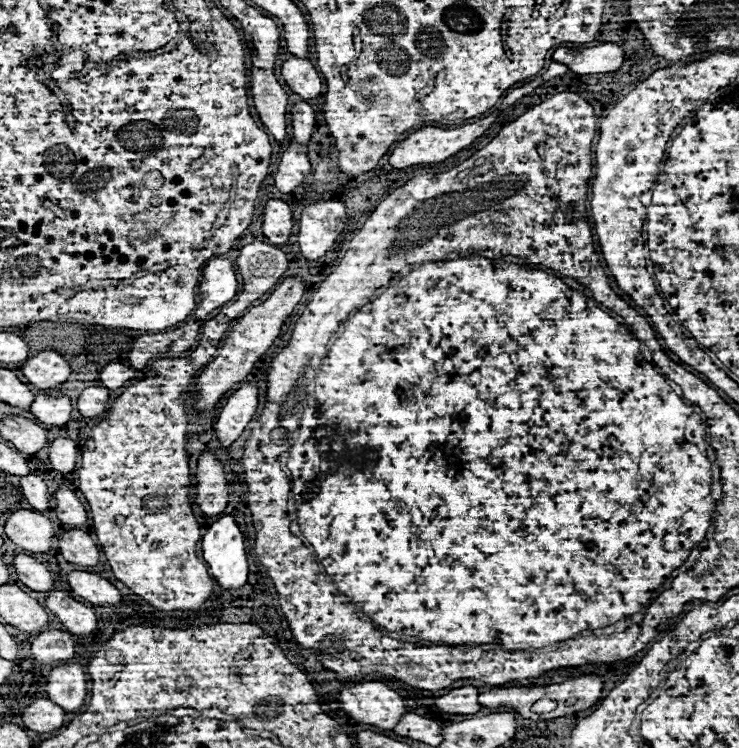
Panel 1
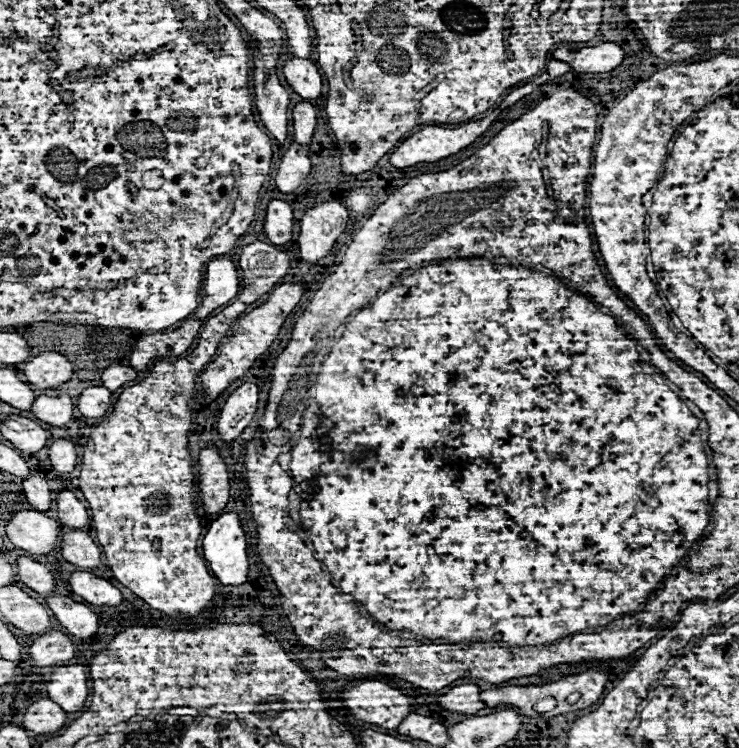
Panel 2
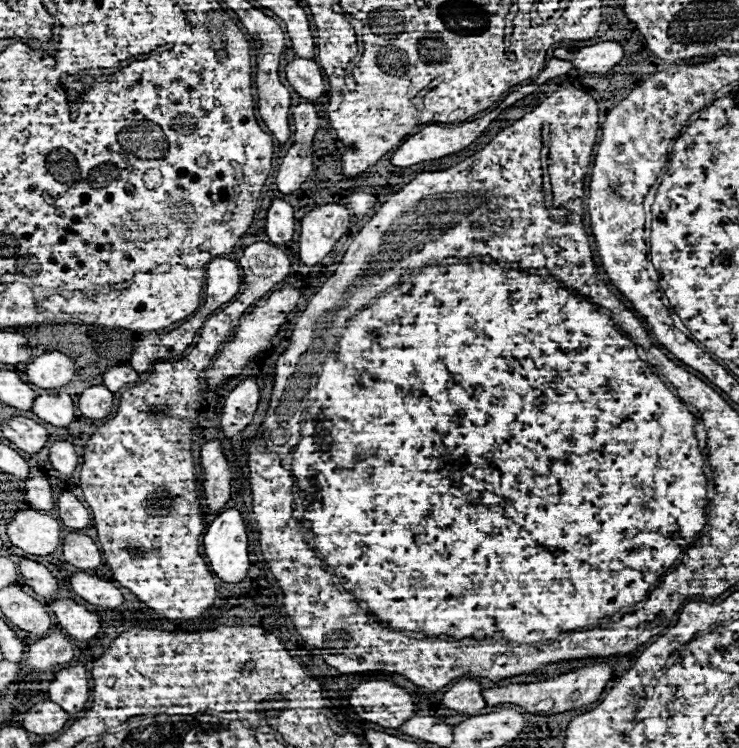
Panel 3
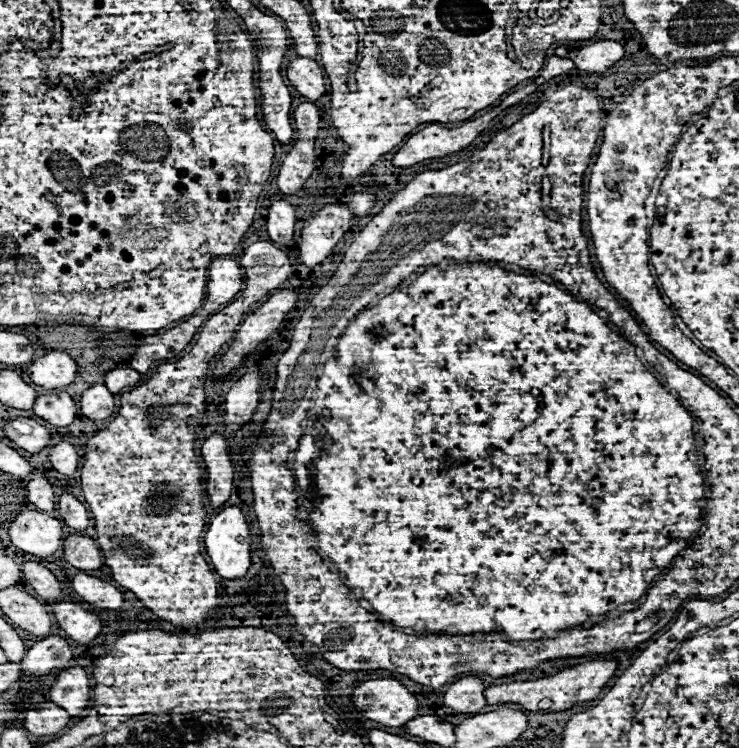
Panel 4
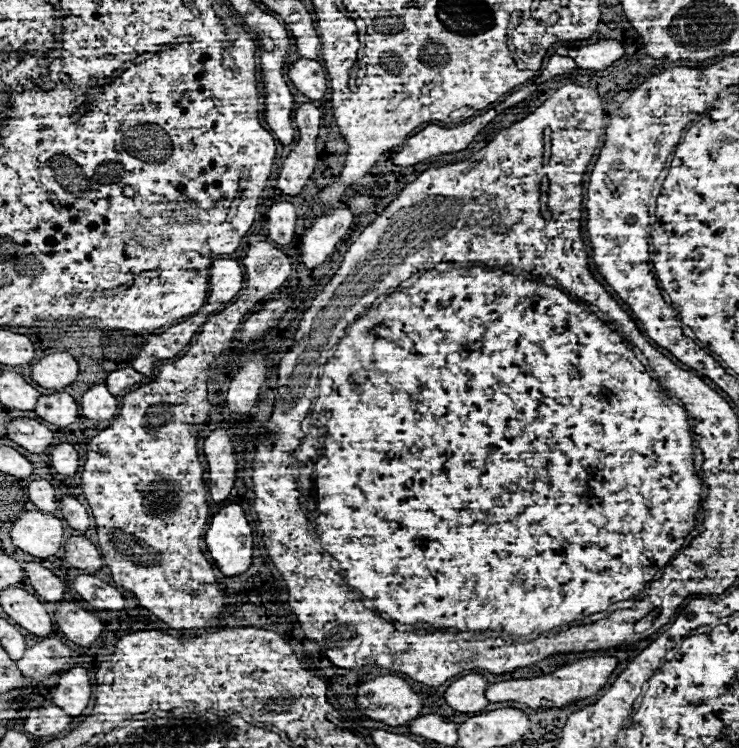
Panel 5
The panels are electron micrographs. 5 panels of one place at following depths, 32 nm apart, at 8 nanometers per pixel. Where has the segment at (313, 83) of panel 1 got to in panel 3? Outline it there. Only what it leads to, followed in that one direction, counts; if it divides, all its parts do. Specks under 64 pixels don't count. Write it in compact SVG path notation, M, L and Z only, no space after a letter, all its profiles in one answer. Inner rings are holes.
M294 58L284 68L290 86L308 100L316 100L324 92L324 78L320 66L308 58Z

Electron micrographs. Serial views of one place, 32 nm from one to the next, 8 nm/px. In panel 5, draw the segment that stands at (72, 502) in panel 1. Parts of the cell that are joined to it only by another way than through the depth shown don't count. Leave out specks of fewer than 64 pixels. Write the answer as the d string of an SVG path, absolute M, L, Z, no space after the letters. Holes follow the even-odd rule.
M62 496L60 502L60 510L62 516L66 520L66 524L78 532L86 532L90 526L90 516L86 512L86 508L74 498L74 496Z

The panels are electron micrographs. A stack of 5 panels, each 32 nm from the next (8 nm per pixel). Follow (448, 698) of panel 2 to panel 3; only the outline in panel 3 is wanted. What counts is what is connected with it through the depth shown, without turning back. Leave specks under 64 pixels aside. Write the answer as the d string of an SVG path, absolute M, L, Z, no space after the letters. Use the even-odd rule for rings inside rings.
M464 680L460 684L454 684L442 698L442 706L456 710L458 714L478 714L486 702L480 696L482 688L474 680Z

